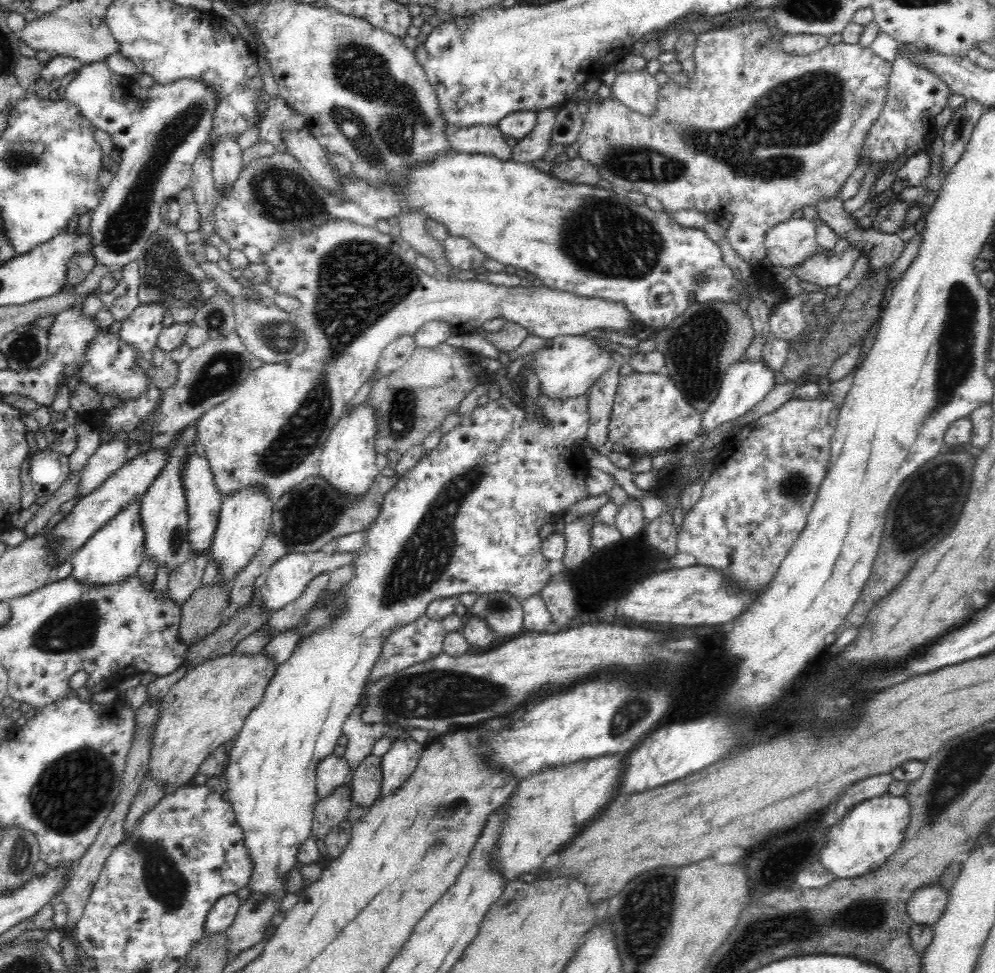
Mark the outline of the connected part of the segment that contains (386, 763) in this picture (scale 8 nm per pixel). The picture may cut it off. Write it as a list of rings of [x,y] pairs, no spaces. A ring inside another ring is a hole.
[[[398,739],[392,748],[381,758],[382,780],[378,799],[395,793],[416,770],[426,746],[414,739]]]

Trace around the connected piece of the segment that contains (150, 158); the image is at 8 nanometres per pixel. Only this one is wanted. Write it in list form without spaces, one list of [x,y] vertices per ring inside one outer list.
[[[106,61],[85,64],[68,84],[66,100],[76,106],[79,114],[92,123],[96,130],[108,132],[122,156],[118,172],[112,176],[110,184],[103,190],[98,206],[91,212],[87,234],[92,243],[90,254],[96,264],[118,270],[136,261],[152,234],[164,225],[161,218],[162,201],[168,197],[175,198],[188,188],[193,164],[208,142],[217,104],[215,94],[207,90],[207,86],[194,79],[182,79],[168,86],[154,84],[145,90],[139,88],[132,78],[112,72]]]

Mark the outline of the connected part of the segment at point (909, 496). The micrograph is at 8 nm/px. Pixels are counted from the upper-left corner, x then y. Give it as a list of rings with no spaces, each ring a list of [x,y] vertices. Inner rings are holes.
[[[939,452],[902,483],[888,506],[872,576],[864,586],[856,606],[848,614],[846,624],[864,624],[872,606],[890,594],[888,590],[894,590],[900,584],[904,574],[916,564],[916,558],[930,552],[944,536],[948,536],[948,530],[955,526],[968,498],[974,460],[975,454],[972,453]]]

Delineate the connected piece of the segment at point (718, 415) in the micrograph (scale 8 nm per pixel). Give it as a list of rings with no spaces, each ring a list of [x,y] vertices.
[[[746,359],[736,362],[728,368],[721,382],[719,393],[714,402],[701,414],[700,431],[698,436],[707,436],[724,422],[730,422],[738,416],[744,416],[758,402],[762,402],[764,396],[774,388],[774,373],[763,362],[749,362]]]

